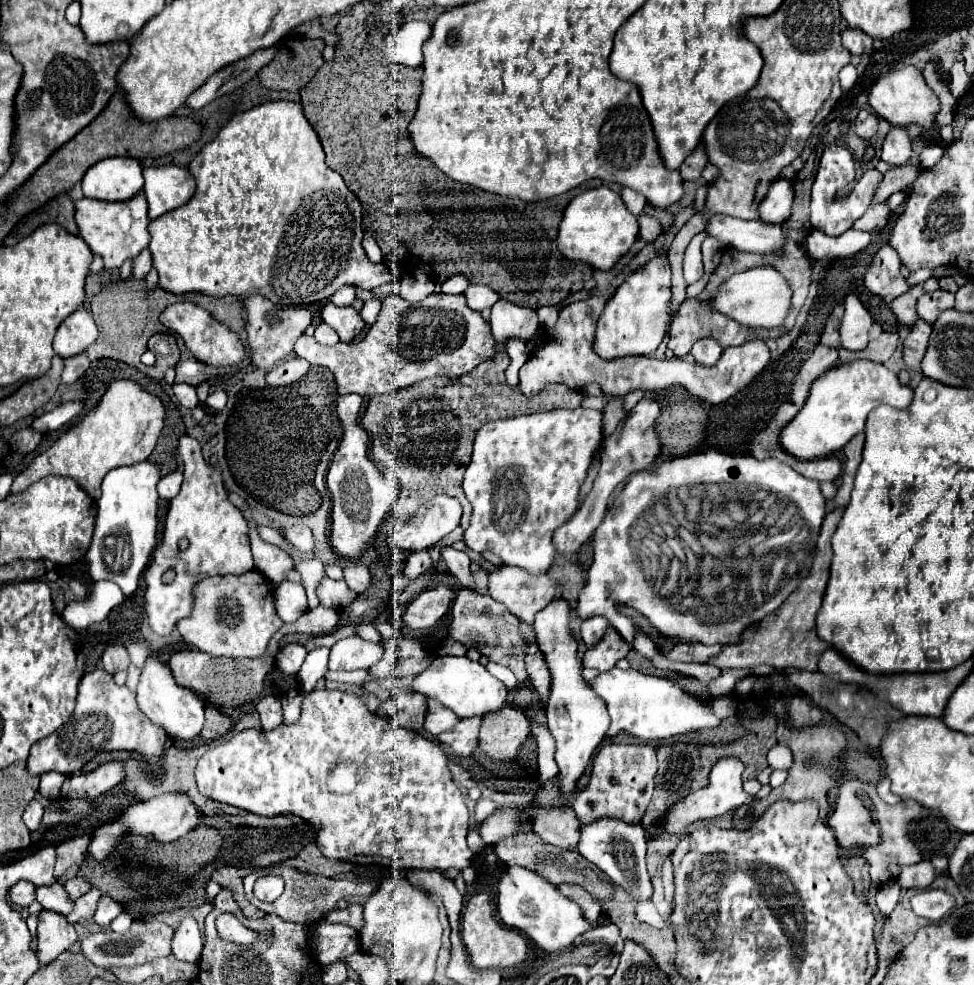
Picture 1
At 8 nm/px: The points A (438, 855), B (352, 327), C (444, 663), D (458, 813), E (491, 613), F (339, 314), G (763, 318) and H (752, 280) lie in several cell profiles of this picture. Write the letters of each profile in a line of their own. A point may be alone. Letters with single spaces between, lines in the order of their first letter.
A D
B F
C
E
G H

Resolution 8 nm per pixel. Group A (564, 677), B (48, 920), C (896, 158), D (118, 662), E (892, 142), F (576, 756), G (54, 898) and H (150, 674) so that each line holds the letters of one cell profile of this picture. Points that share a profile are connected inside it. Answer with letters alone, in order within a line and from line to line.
A F
B
C E
D
G
H

